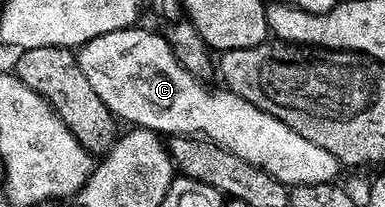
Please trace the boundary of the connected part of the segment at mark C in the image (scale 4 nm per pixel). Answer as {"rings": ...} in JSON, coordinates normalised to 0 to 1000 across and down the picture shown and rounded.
{"rings":[[[338,135],[288,155],[278,174],[257,174],[236,193],[223,222],[208,227],[205,275],[216,367],[226,367],[236,425],[257,444],[268,502],[294,546],[296,570],[317,594],[369,628],[397,628],[421,657],[519,657],[569,696],[584,725],[597,725],[621,773],[642,773],[642,792],[662,792],[683,831],[714,850],[738,899],[769,908],[774,899],[852,899],[873,884],[875,860],[891,836],[886,778],[849,715],[829,715],[829,696],[808,696],[808,676],[787,676],[777,638],[745,618],[735,580],[714,580],[691,531],[662,522],[662,502],[642,502],[621,459],[592,430],[553,435],[543,454],[545,420],[522,382],[496,367],[455,290],[455,251],[423,193],[416,159],[395,140]]]}

